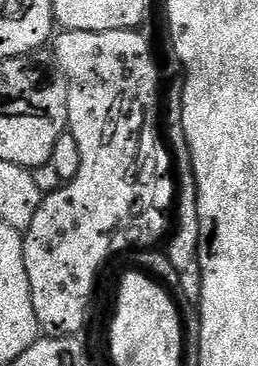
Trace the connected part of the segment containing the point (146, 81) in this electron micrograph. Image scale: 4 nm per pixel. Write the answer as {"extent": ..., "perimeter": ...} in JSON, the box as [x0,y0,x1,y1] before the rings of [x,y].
{"extent":[23,29,175,335],"perimeter":[[[66,29],[56,34],[51,45],[57,58],[57,66],[67,79],[67,111],[69,112],[68,132],[79,143],[79,169],[70,181],[64,182],[61,188],[53,193],[44,194],[41,206],[35,211],[35,219],[31,219],[31,227],[24,230],[23,263],[27,263],[27,279],[31,283],[31,303],[35,307],[37,324],[49,335],[77,335],[89,317],[89,300],[93,297],[93,288],[97,285],[97,276],[101,268],[108,263],[109,257],[116,253],[125,253],[136,245],[153,245],[164,238],[171,229],[171,206],[175,201],[175,189],[172,184],[160,185],[153,181],[145,185],[153,177],[153,173],[161,173],[165,169],[165,161],[161,156],[165,153],[165,145],[161,142],[161,133],[157,130],[157,116],[161,109],[161,77],[157,74],[157,61],[153,58],[153,49],[147,38],[137,29],[120,29],[119,31],[71,31]]]}

